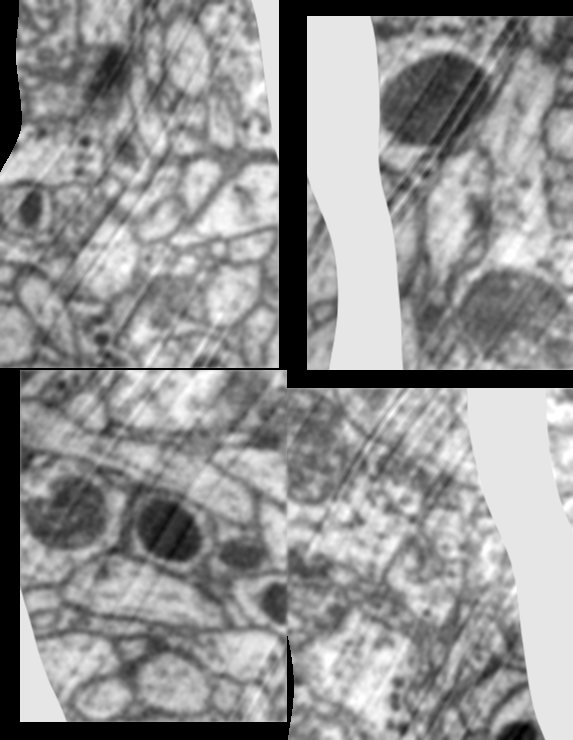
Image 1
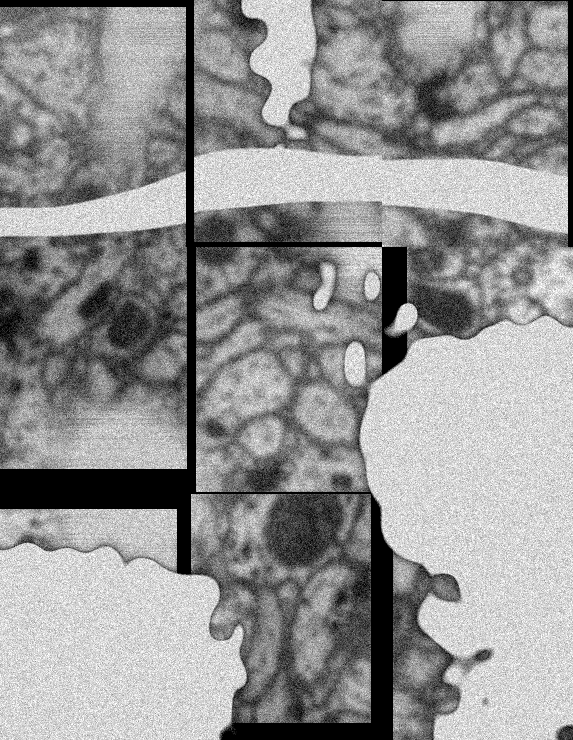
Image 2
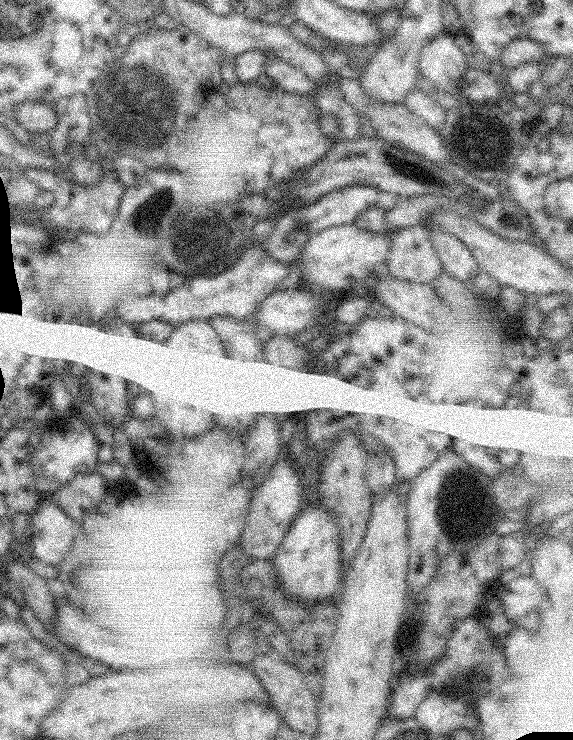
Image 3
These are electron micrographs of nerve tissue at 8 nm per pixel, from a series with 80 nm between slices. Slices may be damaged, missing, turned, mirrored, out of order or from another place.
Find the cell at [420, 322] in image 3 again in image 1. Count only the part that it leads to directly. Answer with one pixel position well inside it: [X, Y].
[171, 683]

